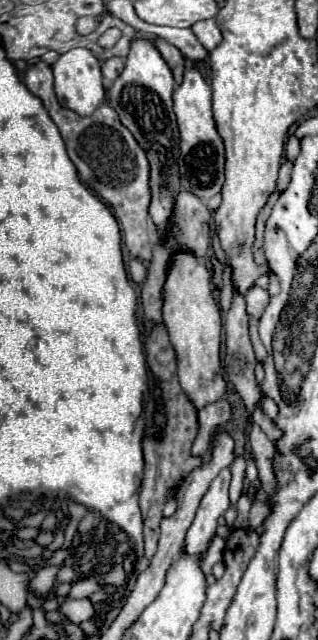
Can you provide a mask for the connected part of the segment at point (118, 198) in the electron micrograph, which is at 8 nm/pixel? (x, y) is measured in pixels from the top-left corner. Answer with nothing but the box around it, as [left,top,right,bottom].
[23,60,153,262]

